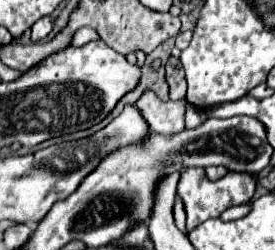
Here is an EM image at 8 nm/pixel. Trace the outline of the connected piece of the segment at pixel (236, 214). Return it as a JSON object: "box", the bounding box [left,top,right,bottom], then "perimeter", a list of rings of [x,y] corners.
{"box":[221,204,251,220],"perimeter":[[[239,204],[239,206],[233,206],[233,208],[227,208],[223,214],[221,214],[221,220],[239,220],[243,218],[245,214],[249,214],[251,210],[251,204]]]}

